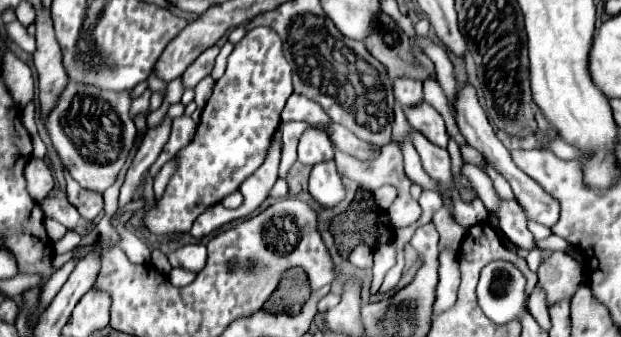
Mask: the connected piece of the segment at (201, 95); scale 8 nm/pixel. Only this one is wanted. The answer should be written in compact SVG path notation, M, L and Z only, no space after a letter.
M207 76L207 78L203 78L203 80L195 86L195 102L199 104L199 108L203 108L203 104L205 104L207 98L211 96L213 84L215 84L215 80L213 80L211 76Z

